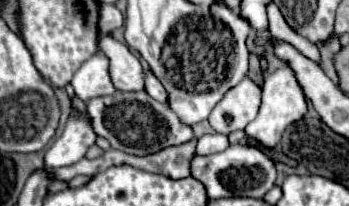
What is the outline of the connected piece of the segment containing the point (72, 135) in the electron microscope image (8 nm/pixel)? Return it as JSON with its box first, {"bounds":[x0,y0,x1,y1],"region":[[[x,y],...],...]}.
{"bounds":[44,112,96,168],"region":[[[72,112],[62,136],[56,138],[54,144],[46,150],[44,166],[60,168],[60,166],[76,164],[80,158],[84,158],[86,150],[94,144],[94,140],[96,134],[92,134],[92,126],[88,126],[88,118]]]}

